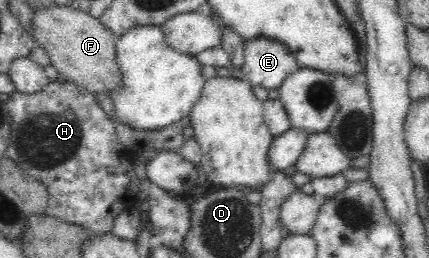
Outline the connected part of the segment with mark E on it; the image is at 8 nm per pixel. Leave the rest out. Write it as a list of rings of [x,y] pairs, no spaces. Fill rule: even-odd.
[[[255,37],[244,41],[241,69],[244,79],[251,85],[262,86],[267,91],[278,89],[299,67],[295,53],[277,39]]]

